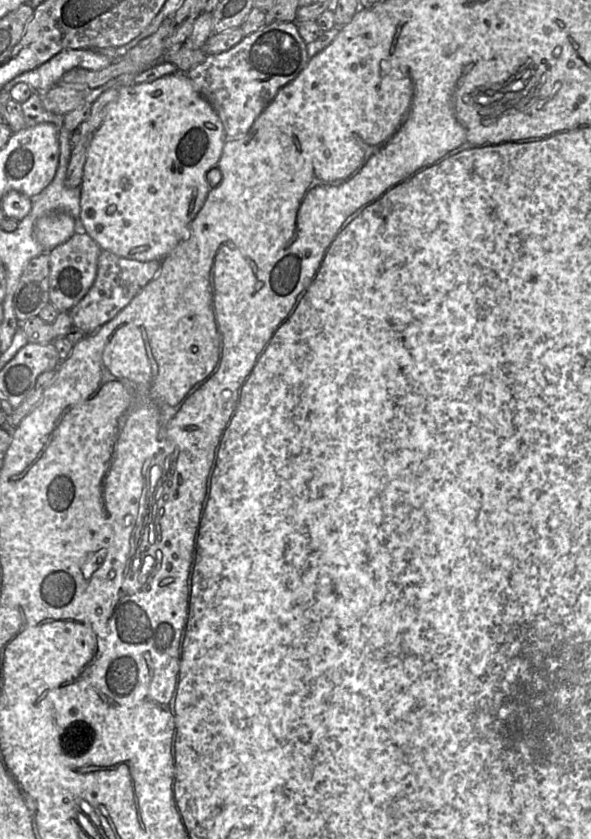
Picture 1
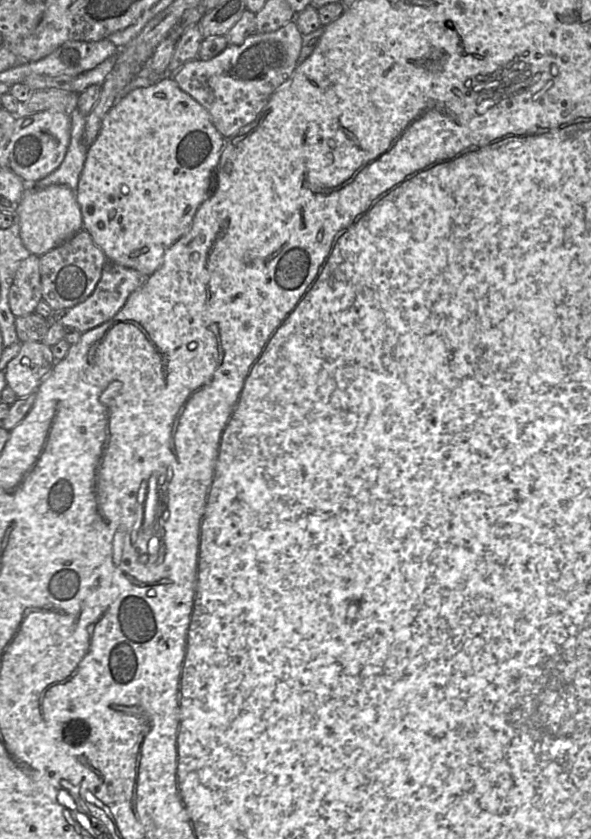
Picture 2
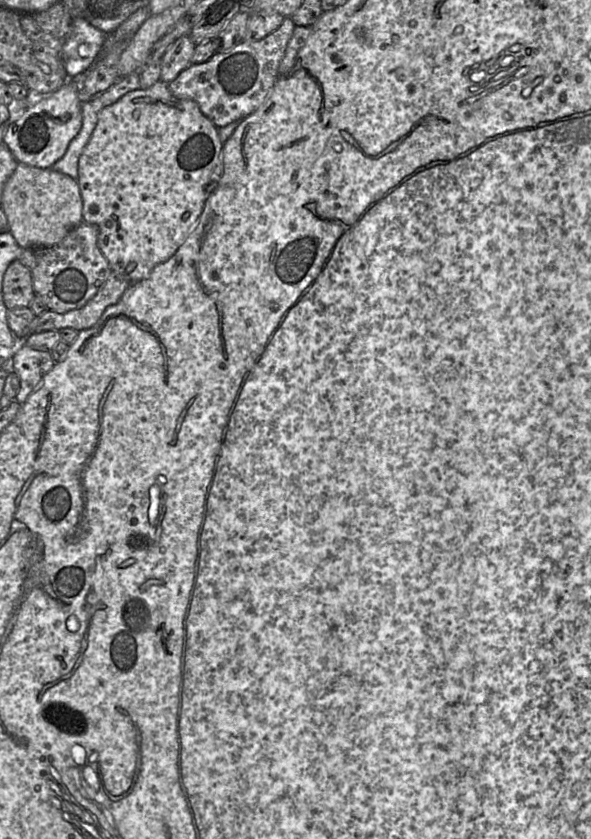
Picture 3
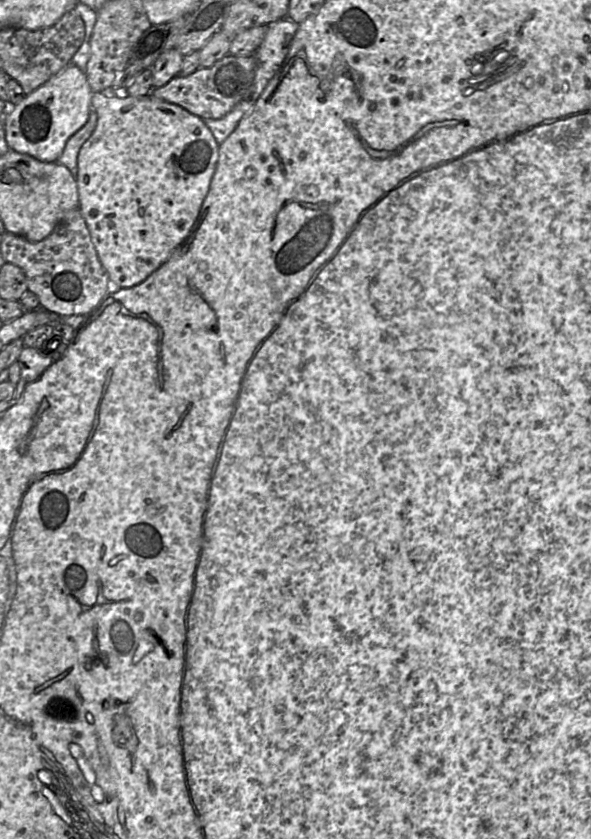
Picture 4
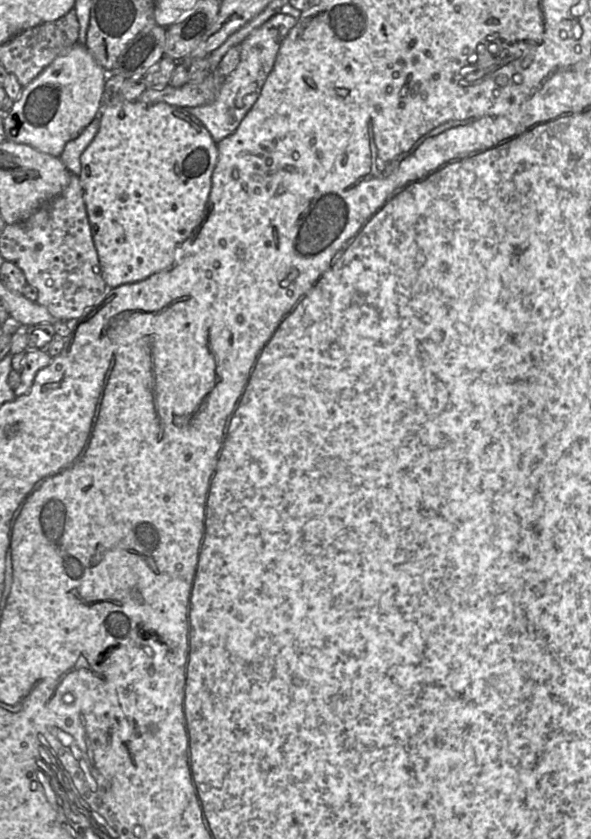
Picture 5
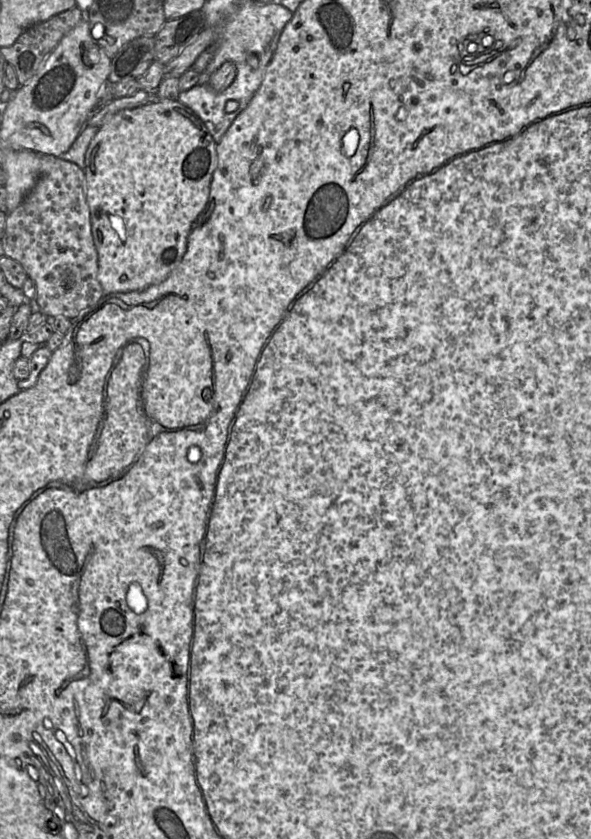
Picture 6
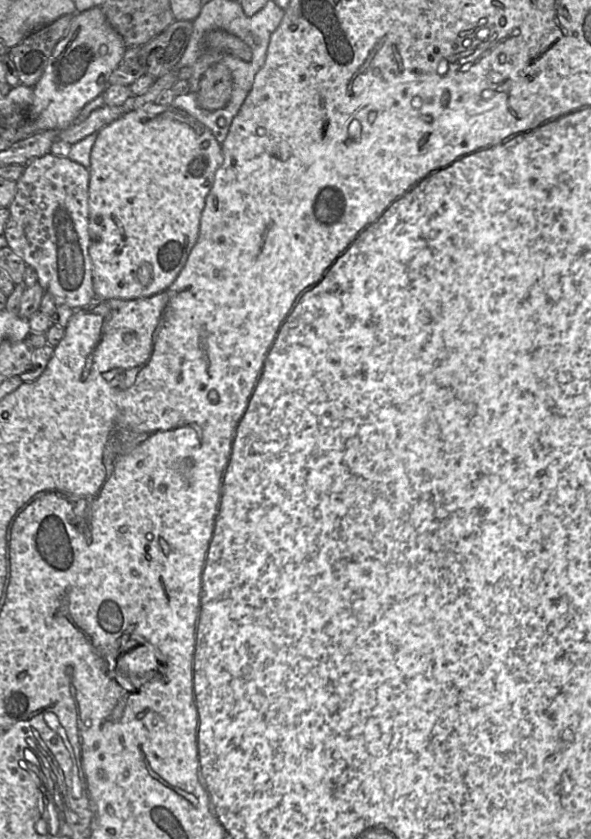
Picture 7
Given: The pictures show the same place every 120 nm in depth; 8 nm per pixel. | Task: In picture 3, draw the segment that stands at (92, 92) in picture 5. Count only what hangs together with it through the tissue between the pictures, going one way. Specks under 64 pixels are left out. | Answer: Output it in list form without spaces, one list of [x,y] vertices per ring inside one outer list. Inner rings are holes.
[[[69,79],[58,90],[43,97],[37,104],[26,109],[16,121],[10,123],[3,142],[18,163],[48,169],[64,156],[81,127],[82,102],[78,87]]]

